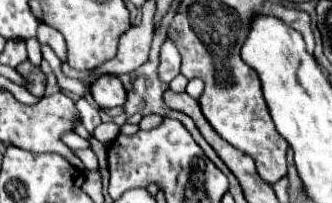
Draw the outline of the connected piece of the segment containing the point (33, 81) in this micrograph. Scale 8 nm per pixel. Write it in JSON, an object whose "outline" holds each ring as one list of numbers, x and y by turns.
{"outline":[[27,59,25,62,19,64,17,72,27,78,27,90,29,90,31,94,35,94,35,96,43,96,43,94,45,94,47,78,45,78,41,66,33,66]]}

